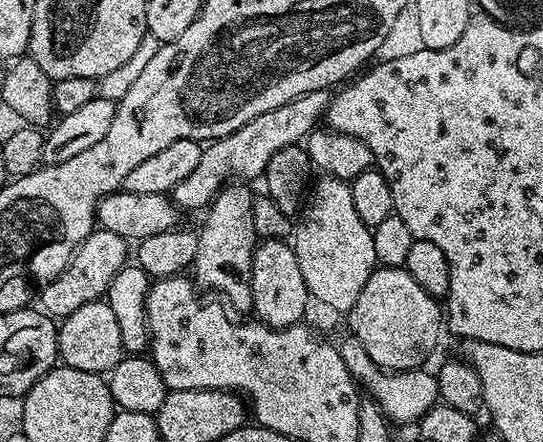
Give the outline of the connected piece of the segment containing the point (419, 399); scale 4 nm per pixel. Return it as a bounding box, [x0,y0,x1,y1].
[336,333,439,424]

